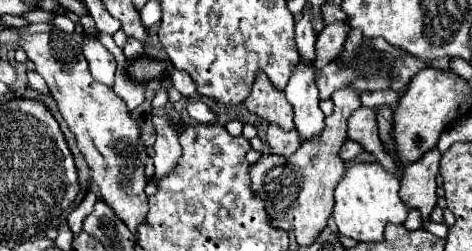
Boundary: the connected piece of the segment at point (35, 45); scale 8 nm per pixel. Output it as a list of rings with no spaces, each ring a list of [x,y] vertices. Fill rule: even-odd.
[[[52,28],[50,32],[26,34],[18,40],[18,46],[28,54],[36,72],[46,80],[64,120],[76,134],[78,148],[92,170],[92,182],[96,182],[104,202],[128,226],[128,230],[136,234],[136,228],[148,212],[144,194],[144,164],[148,160],[148,148],[140,142],[138,122],[130,118],[126,104],[112,92],[110,86],[100,84],[90,76],[80,44],[68,32]]]

